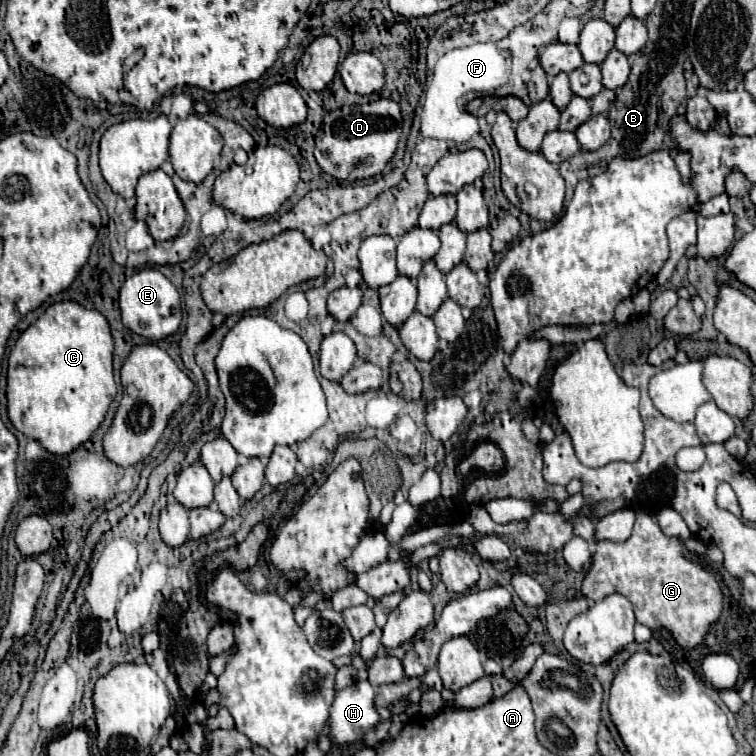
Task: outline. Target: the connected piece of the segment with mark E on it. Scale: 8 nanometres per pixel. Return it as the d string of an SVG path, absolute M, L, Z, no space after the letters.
M142 269L128 277L120 287L120 313L124 327L148 339L164 339L180 327L182 307L176 287L156 269Z

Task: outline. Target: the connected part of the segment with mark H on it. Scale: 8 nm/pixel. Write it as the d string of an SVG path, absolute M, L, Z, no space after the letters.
M354 681L350 687L336 693L330 707L332 743L350 745L380 721L374 709L374 689L368 681Z

